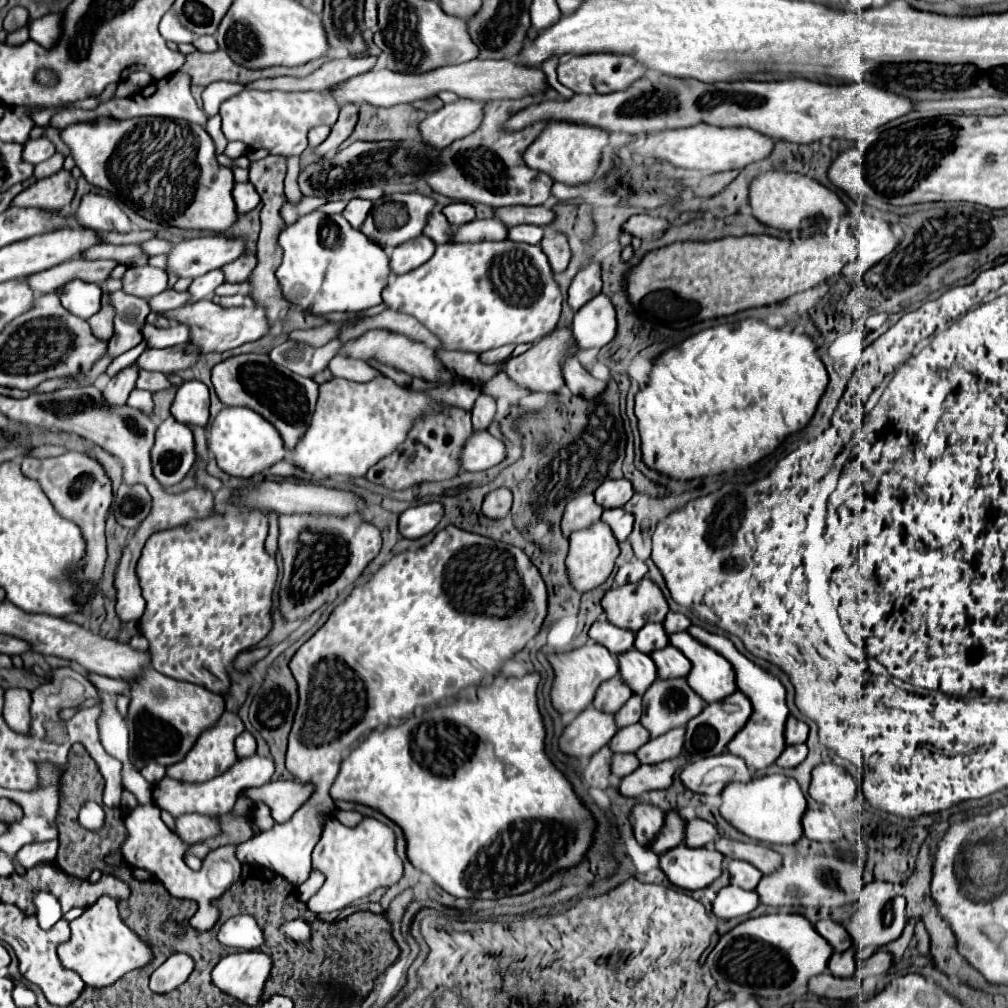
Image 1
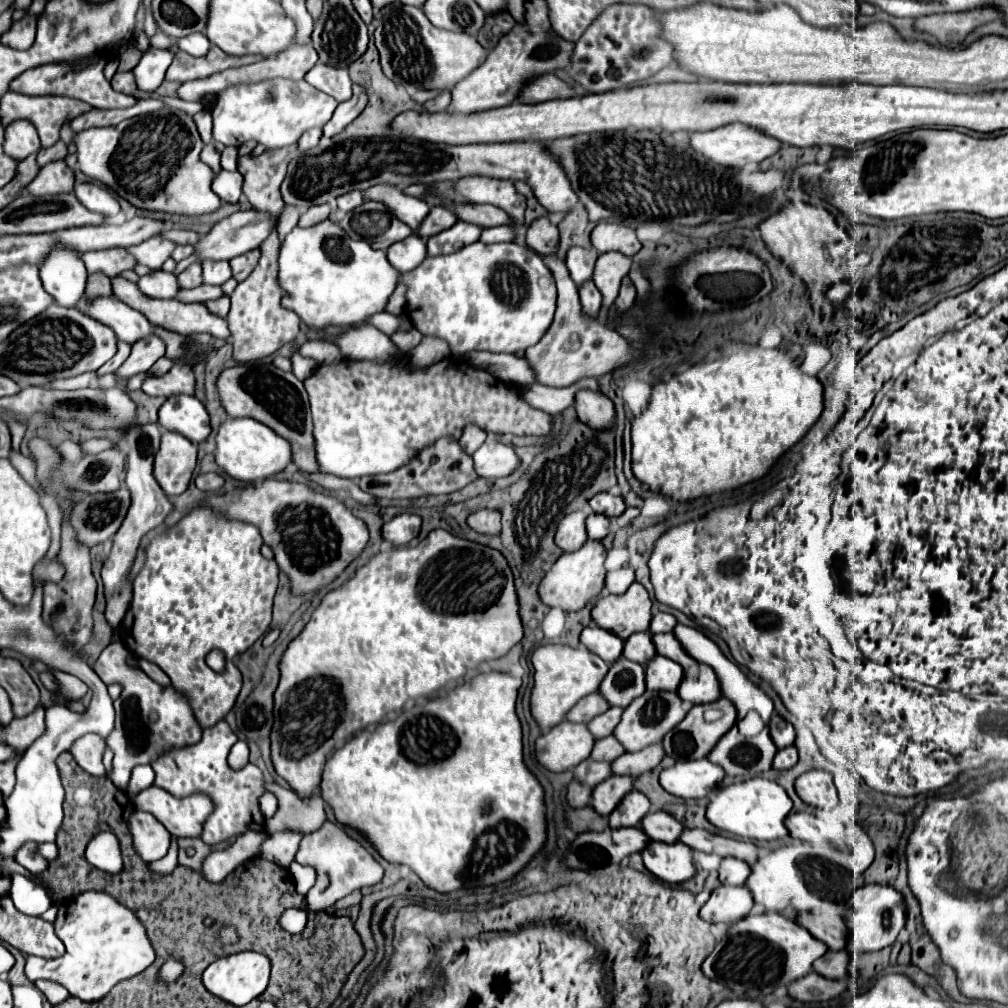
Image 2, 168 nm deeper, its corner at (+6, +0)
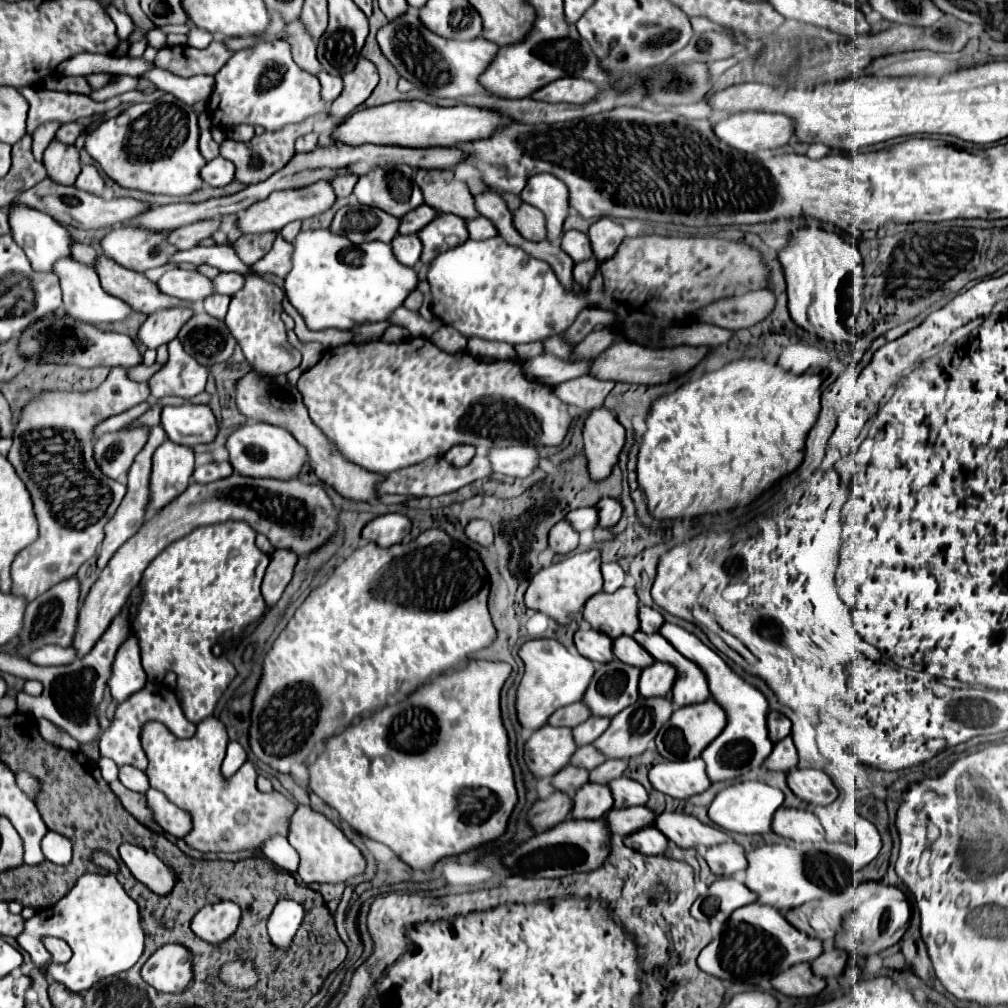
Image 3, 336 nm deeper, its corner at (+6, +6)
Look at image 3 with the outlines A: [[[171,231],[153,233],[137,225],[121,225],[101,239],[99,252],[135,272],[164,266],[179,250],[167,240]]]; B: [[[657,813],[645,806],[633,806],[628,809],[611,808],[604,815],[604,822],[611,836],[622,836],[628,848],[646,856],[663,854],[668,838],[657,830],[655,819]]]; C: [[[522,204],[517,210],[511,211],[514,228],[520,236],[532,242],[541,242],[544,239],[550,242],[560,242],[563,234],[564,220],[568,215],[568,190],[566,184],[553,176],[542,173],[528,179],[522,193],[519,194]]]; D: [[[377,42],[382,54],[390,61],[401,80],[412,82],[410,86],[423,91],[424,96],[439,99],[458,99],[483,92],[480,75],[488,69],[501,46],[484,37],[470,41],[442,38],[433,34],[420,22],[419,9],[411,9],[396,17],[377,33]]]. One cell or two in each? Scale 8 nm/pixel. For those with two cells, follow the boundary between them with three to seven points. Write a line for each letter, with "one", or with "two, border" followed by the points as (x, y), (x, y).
A: one
B: two, border (654, 825), (640, 828), (635, 832), (629, 833), (623, 839)
C: two, border (522, 203), (533, 205), (543, 215), (546, 231), (545, 238)
D: one

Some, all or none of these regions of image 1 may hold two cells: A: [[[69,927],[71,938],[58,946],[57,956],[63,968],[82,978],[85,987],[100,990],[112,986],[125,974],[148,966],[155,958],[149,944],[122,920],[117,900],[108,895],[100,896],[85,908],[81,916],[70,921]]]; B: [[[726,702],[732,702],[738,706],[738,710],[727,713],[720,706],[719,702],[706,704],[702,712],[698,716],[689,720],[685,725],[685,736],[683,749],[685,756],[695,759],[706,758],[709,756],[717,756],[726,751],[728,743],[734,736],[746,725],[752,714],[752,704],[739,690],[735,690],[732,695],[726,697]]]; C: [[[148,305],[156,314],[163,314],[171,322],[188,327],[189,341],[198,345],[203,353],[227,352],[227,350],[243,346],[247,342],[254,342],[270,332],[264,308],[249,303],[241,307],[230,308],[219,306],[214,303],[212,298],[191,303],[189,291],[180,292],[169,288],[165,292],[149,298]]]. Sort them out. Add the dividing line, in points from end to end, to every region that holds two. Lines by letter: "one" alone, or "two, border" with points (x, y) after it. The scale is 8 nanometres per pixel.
A: one
B: one
C: two, border (190, 303), (185, 303), (162, 313)

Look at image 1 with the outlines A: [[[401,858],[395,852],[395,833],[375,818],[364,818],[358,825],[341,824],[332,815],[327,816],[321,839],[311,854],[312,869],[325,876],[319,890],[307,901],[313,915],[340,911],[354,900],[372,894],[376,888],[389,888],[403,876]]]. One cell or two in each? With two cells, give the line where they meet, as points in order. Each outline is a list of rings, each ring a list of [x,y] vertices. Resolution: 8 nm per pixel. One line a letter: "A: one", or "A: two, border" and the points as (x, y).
A: one

